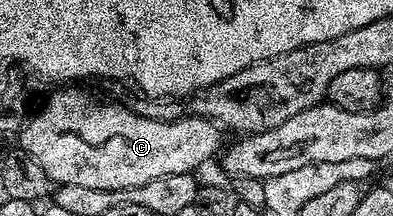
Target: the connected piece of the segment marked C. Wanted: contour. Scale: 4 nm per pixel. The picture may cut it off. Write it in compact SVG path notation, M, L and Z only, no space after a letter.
M58 88L54 95L39 108L38 111L31 113L27 117L26 125L20 131L20 139L22 138L21 153L26 154L32 160L36 160L36 164L40 164L40 168L44 168L44 172L48 172L48 176L58 186L67 186L68 184L81 184L83 188L100 188L101 190L123 190L124 188L136 188L140 184L148 184L148 180L156 180L156 176L176 176L177 174L188 174L197 171L197 166L202 166L210 157L217 155L223 149L222 142L223 131L217 122L211 122L208 118L199 118L197 116L189 116L190 118L174 118L171 122L165 122L162 118L149 118L146 114L137 114L134 110L129 110L126 106L121 106L118 102L101 102L98 98L93 98L90 94L85 94L82 90L74 90L78 88Z

